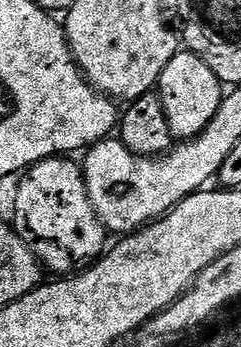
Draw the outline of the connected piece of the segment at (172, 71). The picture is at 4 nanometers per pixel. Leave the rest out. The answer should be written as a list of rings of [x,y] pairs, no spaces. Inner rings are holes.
[[[180,50],[159,75],[157,91],[165,106],[165,118],[169,118],[171,135],[182,142],[201,134],[213,122],[213,114],[217,114],[225,95],[225,85],[196,52]]]

